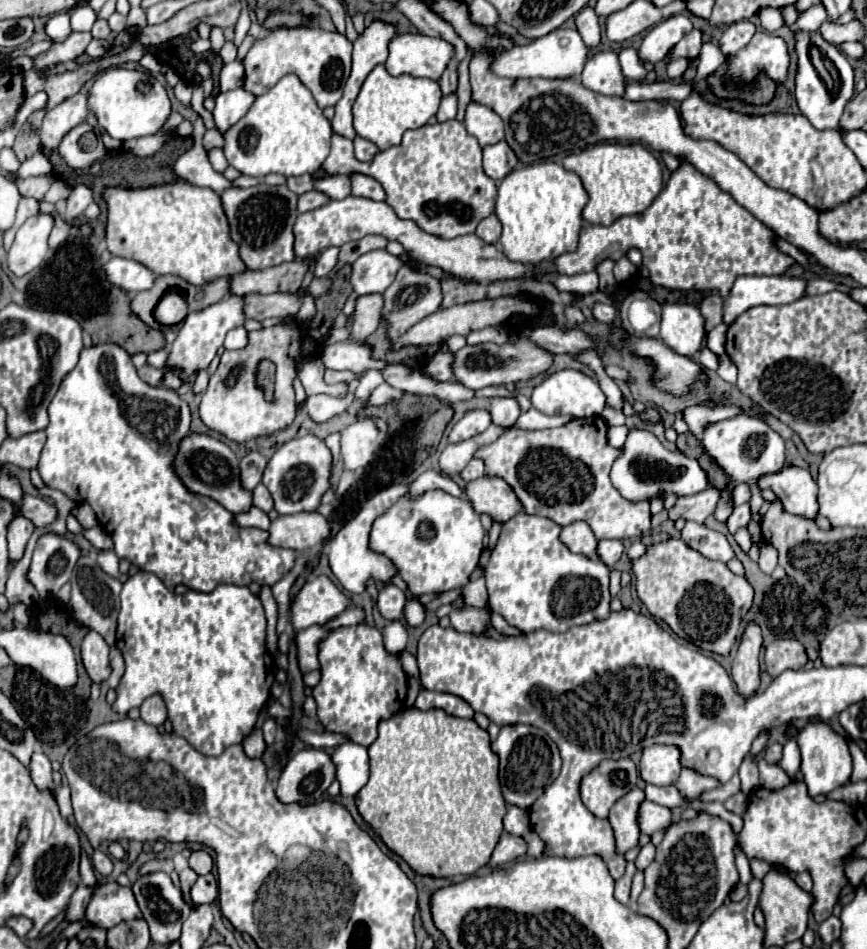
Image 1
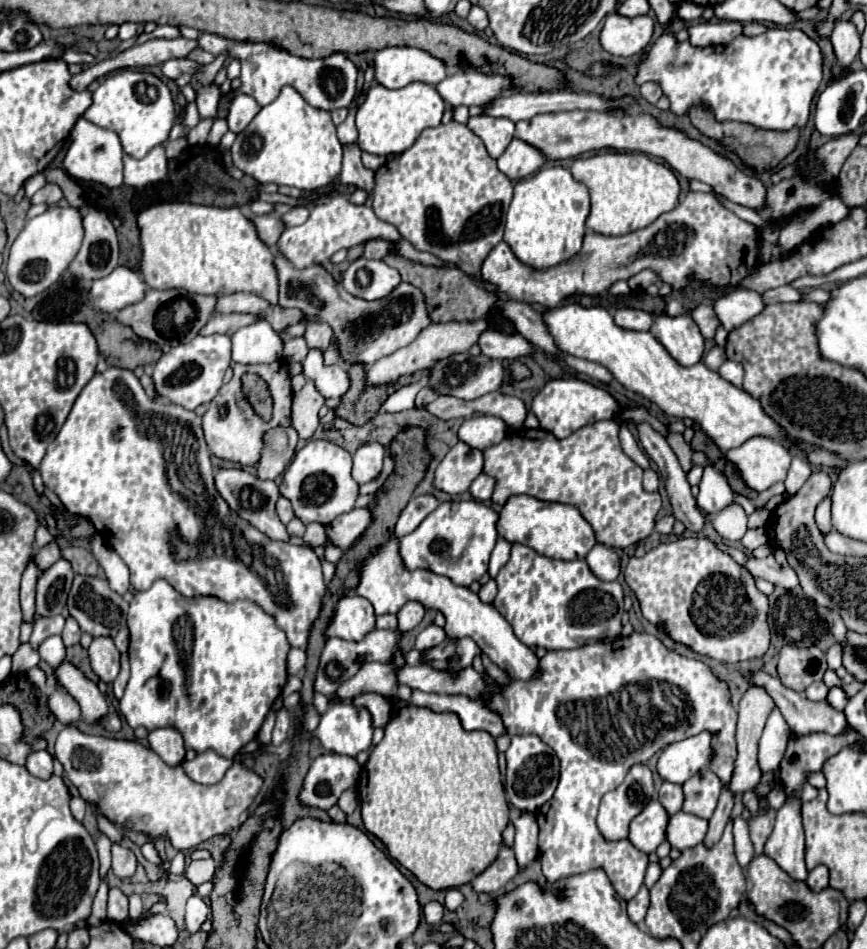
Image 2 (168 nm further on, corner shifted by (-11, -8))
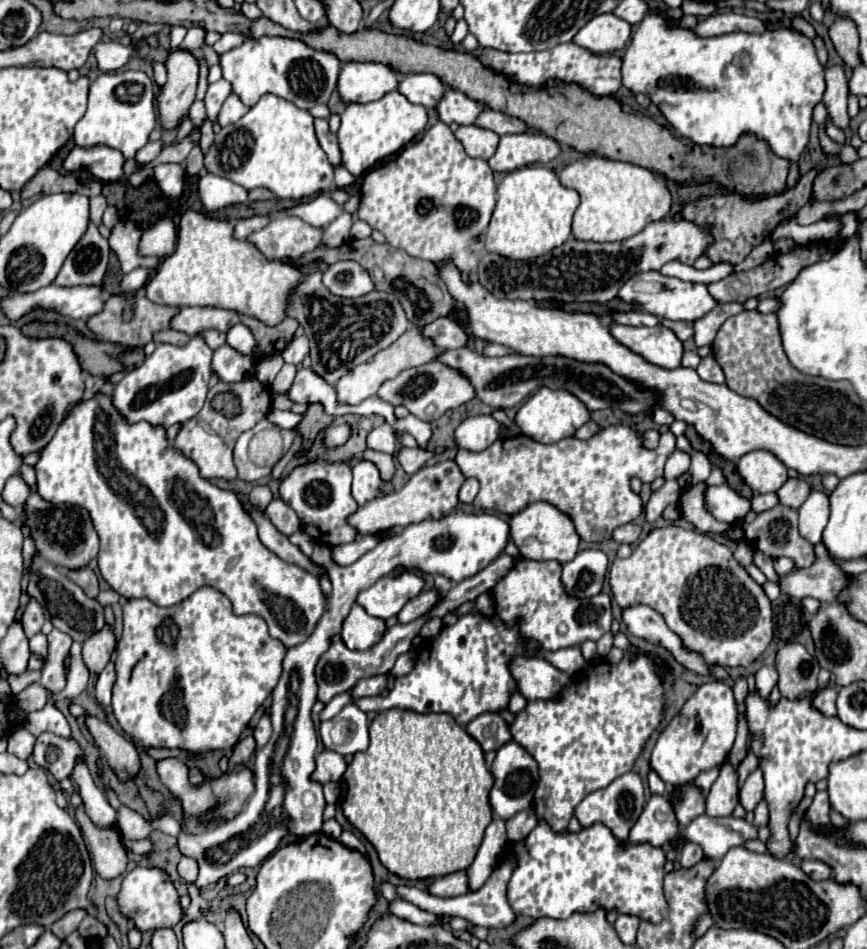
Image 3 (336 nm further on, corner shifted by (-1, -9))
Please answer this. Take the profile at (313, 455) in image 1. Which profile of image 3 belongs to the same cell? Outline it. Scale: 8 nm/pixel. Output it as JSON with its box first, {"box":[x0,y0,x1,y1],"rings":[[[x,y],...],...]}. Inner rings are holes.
{"box":[281,462,357,546],"rings":[[[313,462],[295,468],[287,478],[281,480],[281,500],[287,502],[299,516],[301,528],[315,540],[327,546],[339,546],[353,542],[357,530],[347,518],[357,510],[357,502],[351,496],[351,468],[345,462]]]}

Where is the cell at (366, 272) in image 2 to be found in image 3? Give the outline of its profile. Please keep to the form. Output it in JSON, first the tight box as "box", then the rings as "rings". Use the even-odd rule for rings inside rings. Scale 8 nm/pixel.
{"box":[323,260,373,298],"rings":[[[341,260],[331,264],[323,272],[323,284],[329,292],[341,298],[359,298],[373,290],[373,282],[365,268],[353,260]]]}

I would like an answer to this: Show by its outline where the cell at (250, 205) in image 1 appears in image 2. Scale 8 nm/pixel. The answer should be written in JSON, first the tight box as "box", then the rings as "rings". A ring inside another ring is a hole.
{"box":[249,213,431,365],"rings":[[[277,213],[251,215],[249,219],[253,221],[259,239],[273,249],[273,259],[275,259],[277,279],[279,279],[279,305],[297,307],[305,315],[319,315],[321,321],[331,325],[331,329],[335,331],[341,359],[347,365],[353,363],[371,365],[377,359],[391,355],[393,351],[409,345],[427,325],[431,325],[423,291],[419,291],[411,283],[399,283],[399,287],[395,287],[389,297],[377,301],[365,301],[353,297],[347,291],[343,291],[343,285],[337,283],[323,267],[311,267],[309,271],[301,271],[291,267],[291,263],[287,263],[287,259],[279,255],[277,241],[279,235],[287,229],[281,215]]]}

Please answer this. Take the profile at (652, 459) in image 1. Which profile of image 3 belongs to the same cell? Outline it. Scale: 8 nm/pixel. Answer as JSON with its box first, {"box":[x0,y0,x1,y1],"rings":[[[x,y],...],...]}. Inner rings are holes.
{"box":[705,486,751,522],"rings":[[[711,486],[705,492],[705,500],[707,500],[707,508],[709,512],[721,520],[721,522],[737,522],[743,520],[745,514],[751,512],[751,502],[743,496],[739,496],[733,488],[725,486]]]}

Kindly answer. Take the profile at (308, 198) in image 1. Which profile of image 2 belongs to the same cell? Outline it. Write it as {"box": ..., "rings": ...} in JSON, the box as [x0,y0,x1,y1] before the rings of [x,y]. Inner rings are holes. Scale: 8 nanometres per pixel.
{"box":[283,207,309,227],"rings":[[[293,207],[291,211],[287,211],[283,215],[283,221],[287,227],[293,227],[293,225],[301,225],[307,221],[307,215],[309,215],[309,207]]]}

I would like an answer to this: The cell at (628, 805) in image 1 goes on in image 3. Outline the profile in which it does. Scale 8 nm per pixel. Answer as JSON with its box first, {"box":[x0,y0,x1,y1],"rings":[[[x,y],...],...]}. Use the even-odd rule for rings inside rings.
{"box":[629,794,679,846],"rings":[[[651,794],[639,820],[629,832],[631,842],[649,842],[653,846],[663,846],[679,834],[679,822],[669,798],[661,794]]]}

